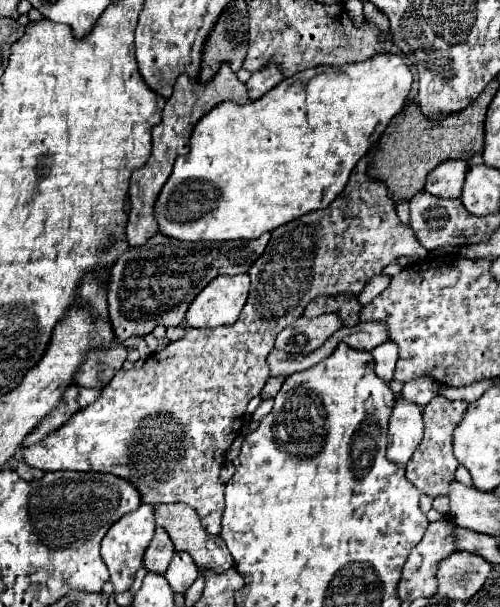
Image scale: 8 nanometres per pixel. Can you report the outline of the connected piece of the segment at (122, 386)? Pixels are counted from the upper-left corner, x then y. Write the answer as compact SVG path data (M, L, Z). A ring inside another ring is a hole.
M375 150L359 160L351 172L349 184L329 208L309 212L271 232L271 242L249 270L251 292L233 326L219 326L213 330L187 328L185 338L171 342L167 348L147 358L141 368L117 372L101 390L99 398L77 410L61 430L55 430L35 446L23 448L23 460L43 472L79 470L125 478L137 488L145 504L183 502L197 510L207 534L219 536L225 496L225 484L219 480L219 472L225 464L225 452L239 436L249 400L263 390L271 376L265 358L273 350L277 334L293 320L301 318L305 306L313 298L341 292L353 292L357 296L369 278L381 274L383 266L395 262L399 256L411 256L413 260L423 260L427 256L427 250L417 242L411 226L399 222L385 184L375 180L369 182L367 164L373 154Z

